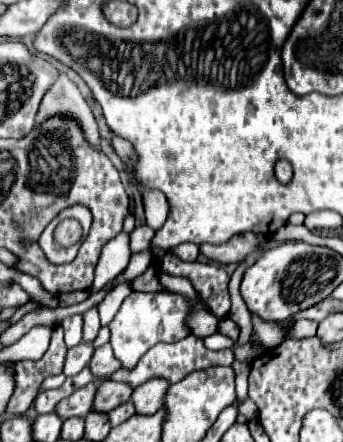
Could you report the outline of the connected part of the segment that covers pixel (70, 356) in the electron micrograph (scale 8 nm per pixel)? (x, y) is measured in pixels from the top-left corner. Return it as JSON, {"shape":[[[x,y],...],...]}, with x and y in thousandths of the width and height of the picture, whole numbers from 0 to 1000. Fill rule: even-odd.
{"shape":[[[227,778],[227,783],[204,787],[192,801],[192,819],[187,819],[187,846],[192,851],[227,846],[262,819],[268,801],[274,801],[268,778]]]}

